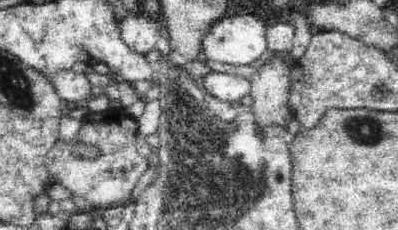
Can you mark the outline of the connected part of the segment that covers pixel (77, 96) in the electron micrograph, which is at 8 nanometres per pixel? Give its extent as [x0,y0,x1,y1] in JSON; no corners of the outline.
[48,69,94,104]

